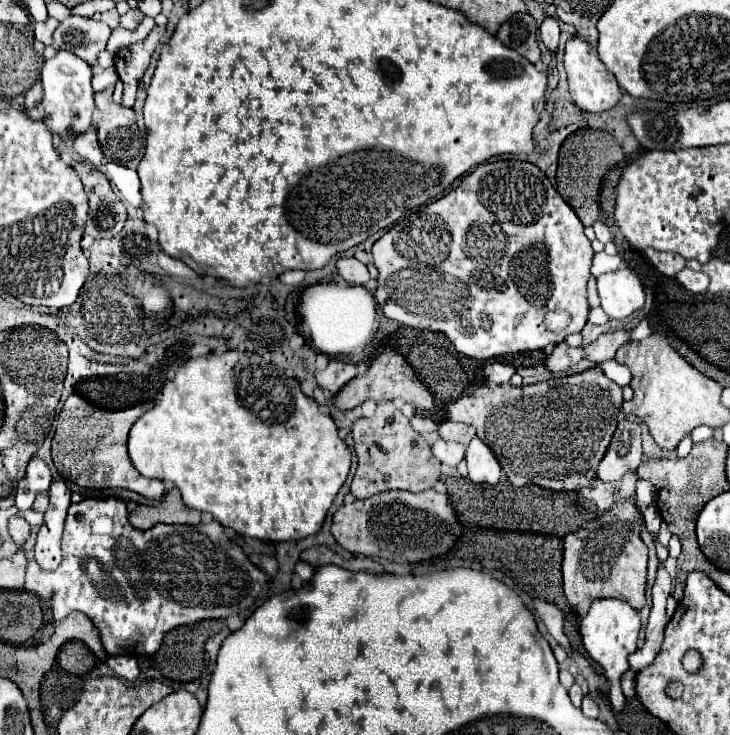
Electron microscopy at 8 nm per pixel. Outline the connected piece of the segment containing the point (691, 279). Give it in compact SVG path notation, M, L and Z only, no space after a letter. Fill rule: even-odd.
M684 267L680 273L676 273L676 279L678 279L688 291L692 291L692 293L706 293L708 283L710 283L710 279L708 279L706 273L702 273L702 271L692 271L692 269L688 269L688 267Z

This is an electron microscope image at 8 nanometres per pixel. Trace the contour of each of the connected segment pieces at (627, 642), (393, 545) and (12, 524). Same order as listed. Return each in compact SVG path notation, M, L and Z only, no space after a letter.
M596 599L592 601L588 613L580 621L580 635L586 651L594 661L598 661L610 681L610 703L616 715L622 715L626 697L620 691L620 677L628 671L628 655L636 651L638 641L638 611L632 609L622 599Z
M394 489L394 491L384 491L378 495L372 495L362 501L356 499L352 503L342 505L334 513L334 519L332 519L332 535L340 543L340 547L344 547L346 551L350 551L354 555L382 557L382 559L390 559L396 563L416 563L416 561L424 561L424 559L442 555L454 547L460 533L462 533L462 527L456 521L448 495L440 495L434 489L426 489L420 493L408 493L402 489Z
M12 517L8 521L8 529L16 545L24 545L24 541L30 536L31 527L22 517Z

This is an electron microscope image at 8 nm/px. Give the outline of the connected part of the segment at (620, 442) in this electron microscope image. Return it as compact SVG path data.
M620 421L618 429L608 445L606 455L602 457L596 477L602 481L616 481L628 471L636 471L642 461L642 441L640 427L634 421Z

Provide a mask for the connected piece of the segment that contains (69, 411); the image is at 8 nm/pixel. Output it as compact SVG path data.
M70 395L58 413L58 427L52 439L52 461L56 465L56 471L78 487L122 487L136 491L148 499L160 499L164 495L164 483L158 479L142 477L134 469L126 449L130 427L150 407L154 407L154 401L132 405L132 409L96 409L96 405L90 405L80 395Z

